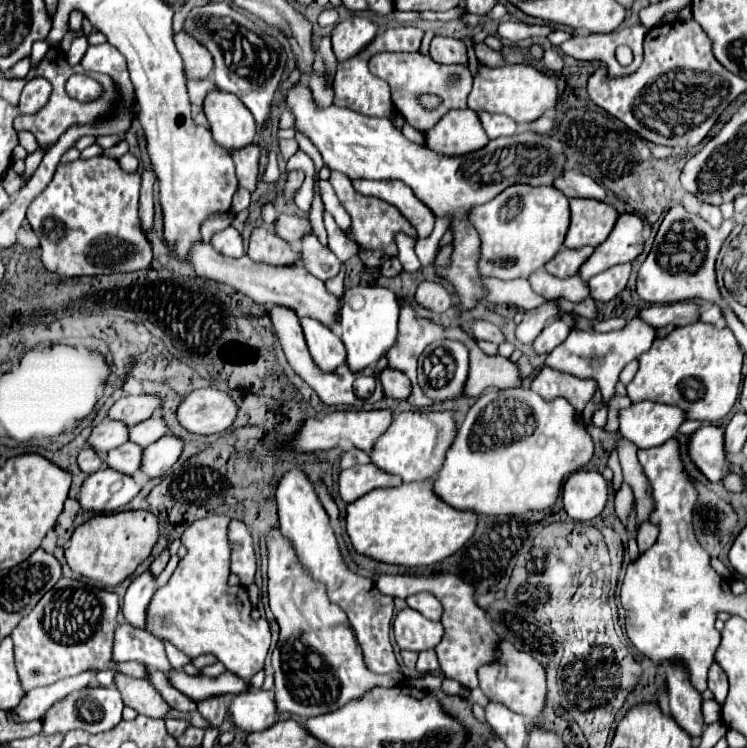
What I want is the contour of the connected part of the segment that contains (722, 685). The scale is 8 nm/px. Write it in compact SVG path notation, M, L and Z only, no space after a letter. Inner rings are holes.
M716 663L710 667L710 673L708 673L708 689L714 693L714 699L718 701L718 705L726 701L728 679L726 679L726 673L722 673L722 669Z

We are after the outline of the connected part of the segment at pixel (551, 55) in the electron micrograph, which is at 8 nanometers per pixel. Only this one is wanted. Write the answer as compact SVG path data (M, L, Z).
M548 49L548 51L546 51L546 57L544 57L544 65L546 65L550 71L562 71L564 59L562 59L562 55L560 55L556 49Z

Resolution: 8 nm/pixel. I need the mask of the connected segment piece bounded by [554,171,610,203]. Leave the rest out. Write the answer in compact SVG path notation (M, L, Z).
M566 171L556 183L554 187L558 191L562 191L566 197L584 197L584 199L596 199L596 201L604 201L610 203L610 197L606 193L606 189L602 189L596 181L592 181L586 175L578 175L574 171Z

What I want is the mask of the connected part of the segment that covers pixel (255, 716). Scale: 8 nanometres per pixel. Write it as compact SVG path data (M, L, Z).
M260 689L254 693L240 693L230 701L228 713L238 731L264 731L276 723L278 709L274 703L274 691Z

